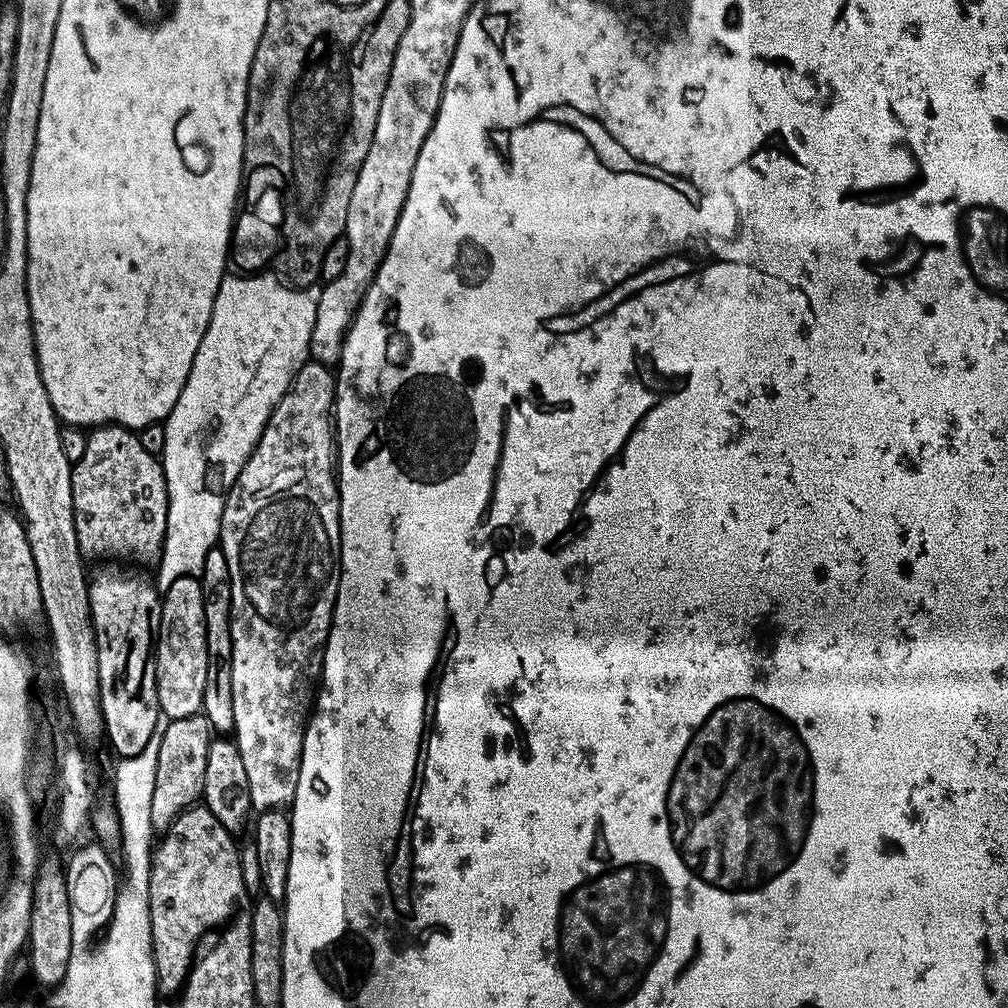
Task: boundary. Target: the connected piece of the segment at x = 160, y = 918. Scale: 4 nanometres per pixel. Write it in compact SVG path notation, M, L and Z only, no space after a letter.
M193 806L185 808L171 824L168 825L164 836L159 837L158 843L152 850L152 865L150 866L150 926L152 927L152 957L154 958L154 966L156 967L156 990L164 992L173 992L174 990L183 987L184 979L186 978L186 962L188 961L188 952L192 947L192 942L196 936L200 935L210 924L214 924L217 920L223 919L228 913L228 908L231 908L232 900L235 899L236 893L240 891L242 880L242 866L239 865L240 850L235 840L233 833L226 830L226 826L222 826L222 822L218 822L218 818L214 818L214 814L210 814L210 810L203 806Z

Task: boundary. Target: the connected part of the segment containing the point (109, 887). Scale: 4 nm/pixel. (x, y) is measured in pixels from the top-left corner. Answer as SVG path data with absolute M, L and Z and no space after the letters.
M99 842L84 844L72 857L68 864L63 865L64 881L70 898L70 934L72 935L72 949L68 955L68 964L76 964L76 960L84 960L94 946L92 931L103 929L114 914L116 889L118 887L118 870L112 866L108 858L109 852L105 845Z

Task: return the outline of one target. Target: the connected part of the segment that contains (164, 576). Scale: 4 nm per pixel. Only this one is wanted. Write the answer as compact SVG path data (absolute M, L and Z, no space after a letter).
M268 270L235 275L225 275L218 286L210 326L206 326L206 334L202 334L202 346L198 346L198 354L194 354L186 386L182 386L182 394L178 394L178 402L174 402L174 410L170 410L162 422L162 463L168 491L168 513L164 549L160 552L154 575L154 583L160 590L183 576L199 577L206 554L217 547L220 539L225 495L252 457L270 414L288 393L292 379L310 360L308 347L310 334L314 334L314 318L318 315L320 288L297 288Z

